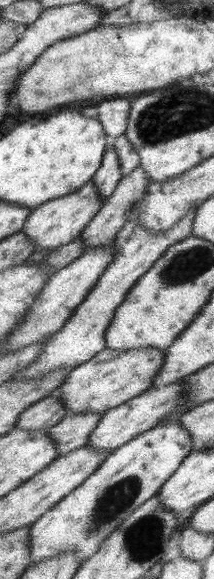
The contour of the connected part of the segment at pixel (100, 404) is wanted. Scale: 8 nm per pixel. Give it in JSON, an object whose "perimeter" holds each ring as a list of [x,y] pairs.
{"perimeter":[[[105,347],[82,365],[77,365],[68,372],[63,384],[58,388],[58,397],[70,414],[105,413],[118,407],[133,397],[150,389],[153,377],[164,363],[165,350],[147,347],[146,349],[110,349]]]}

